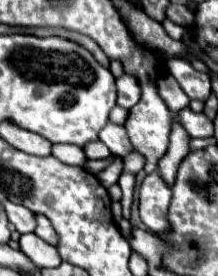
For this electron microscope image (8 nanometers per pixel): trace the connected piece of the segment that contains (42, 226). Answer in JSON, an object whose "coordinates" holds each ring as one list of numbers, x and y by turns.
{"coordinates":[[45,219,45,221,39,221,37,229,35,229,35,235,41,237,43,241,47,241,49,245,57,245,57,237,55,237,55,231,51,229,51,223]]}

